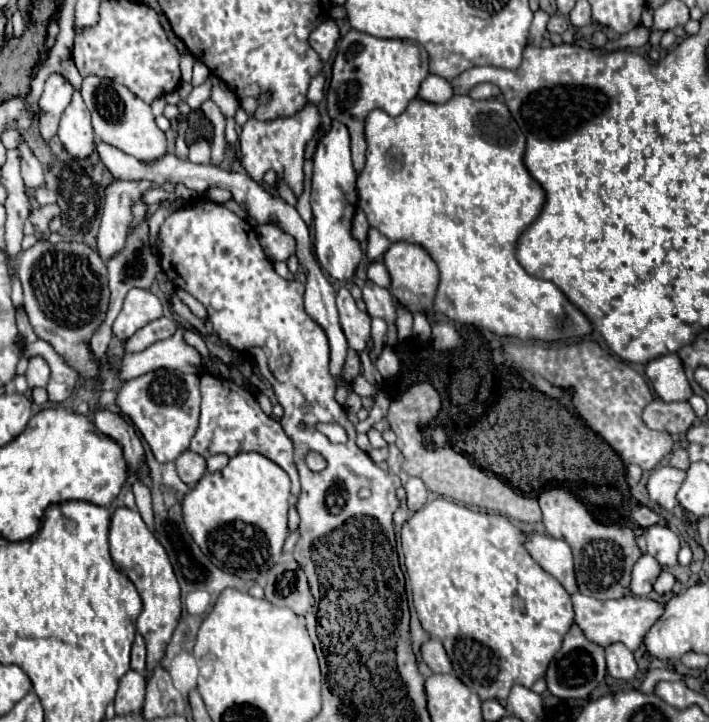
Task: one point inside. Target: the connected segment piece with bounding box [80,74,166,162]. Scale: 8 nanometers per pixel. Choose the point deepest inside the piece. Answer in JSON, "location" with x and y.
{"location":[120,118]}

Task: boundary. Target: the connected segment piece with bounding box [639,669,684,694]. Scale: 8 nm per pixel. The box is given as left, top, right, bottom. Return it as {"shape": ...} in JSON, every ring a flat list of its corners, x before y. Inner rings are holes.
{"shape":[[654,669,649,670,646,674,645,679,643,680,640,691,643,693,651,694,654,691,656,684,659,681,679,681,682,680,684,676,676,672,675,670,670,669]]}

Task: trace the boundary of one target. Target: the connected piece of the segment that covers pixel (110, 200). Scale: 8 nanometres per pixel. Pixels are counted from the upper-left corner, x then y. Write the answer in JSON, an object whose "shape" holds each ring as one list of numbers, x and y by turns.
{"shape":[[114,180,106,190,104,214,98,234,98,256,108,262,114,258,126,244,126,232,130,224,130,208,136,198,140,198,152,186,150,180,124,182]]}

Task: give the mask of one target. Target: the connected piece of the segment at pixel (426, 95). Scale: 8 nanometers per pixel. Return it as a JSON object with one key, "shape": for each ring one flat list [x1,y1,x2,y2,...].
{"shape":[[430,74,430,76,422,82,420,92,418,92,418,96,420,96,422,100,426,100,426,102,436,102,436,104,442,104,442,102,450,100,452,94,454,94,454,92,452,92,450,82,448,82,446,78,442,78,442,76,436,76,436,74]]}

